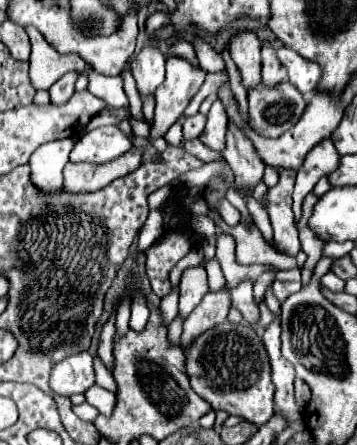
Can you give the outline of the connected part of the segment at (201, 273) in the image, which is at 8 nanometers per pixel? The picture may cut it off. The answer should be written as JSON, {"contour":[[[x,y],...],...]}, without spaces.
{"contour":[[[196,266],[192,270],[186,270],[182,274],[180,286],[180,300],[178,300],[178,316],[186,318],[196,304],[202,300],[202,296],[208,292],[208,282],[206,282],[206,270],[202,266]]]}

